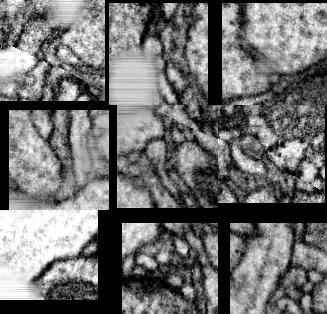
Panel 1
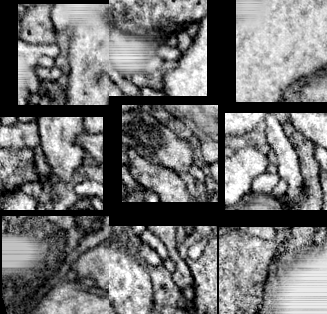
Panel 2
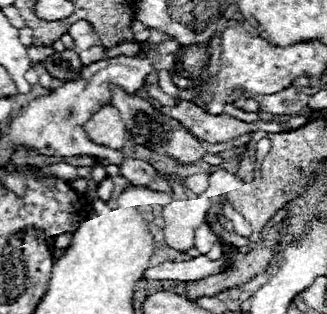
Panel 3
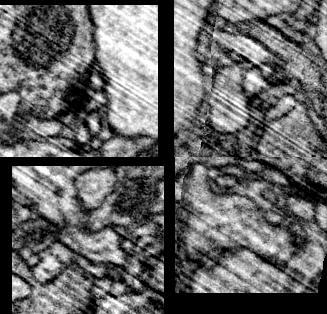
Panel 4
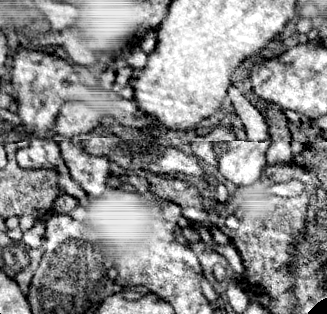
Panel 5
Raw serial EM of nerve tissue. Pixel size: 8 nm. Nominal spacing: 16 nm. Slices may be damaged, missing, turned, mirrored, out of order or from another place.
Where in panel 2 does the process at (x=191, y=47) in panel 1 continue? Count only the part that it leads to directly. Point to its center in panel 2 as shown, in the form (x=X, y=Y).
(x=112, y=275)

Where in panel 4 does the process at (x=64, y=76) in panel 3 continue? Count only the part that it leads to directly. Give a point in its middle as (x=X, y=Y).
(x=37, y=234)

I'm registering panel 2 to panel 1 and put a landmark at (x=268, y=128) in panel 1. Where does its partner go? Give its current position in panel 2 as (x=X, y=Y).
(x=53, y=220)

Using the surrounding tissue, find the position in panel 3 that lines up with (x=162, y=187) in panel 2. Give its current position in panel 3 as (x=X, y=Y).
(x=208, y=121)

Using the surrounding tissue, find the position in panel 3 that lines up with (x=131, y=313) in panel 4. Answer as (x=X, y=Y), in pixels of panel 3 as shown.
(x=175, y=14)

